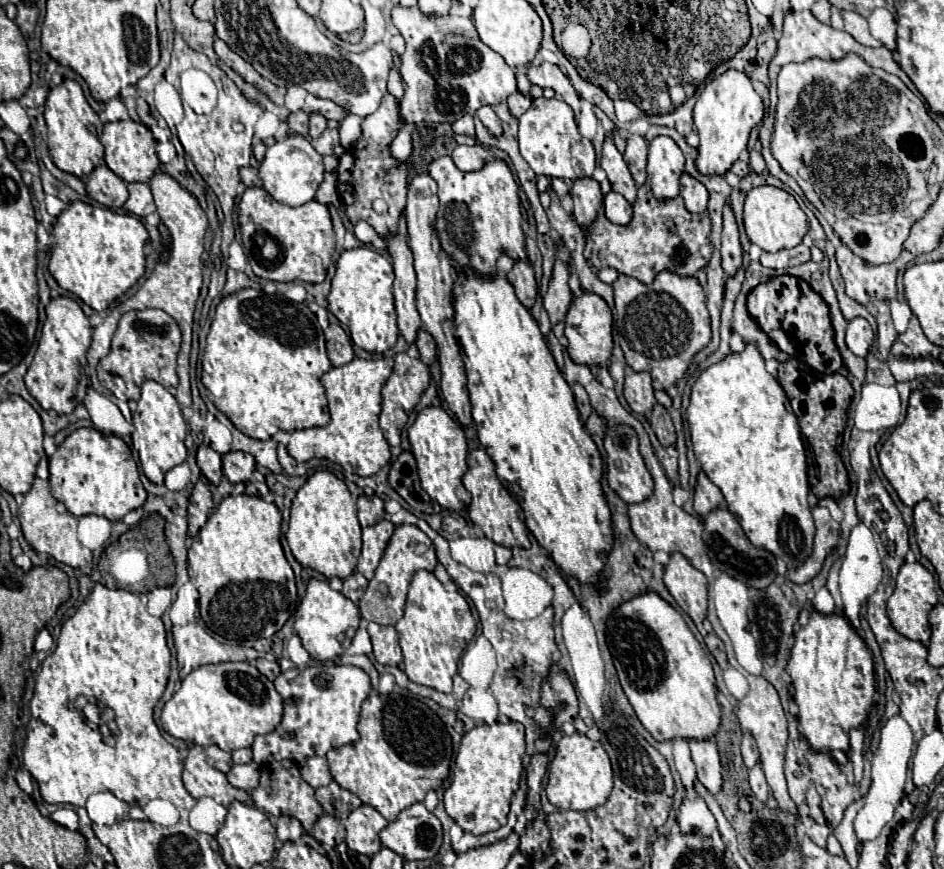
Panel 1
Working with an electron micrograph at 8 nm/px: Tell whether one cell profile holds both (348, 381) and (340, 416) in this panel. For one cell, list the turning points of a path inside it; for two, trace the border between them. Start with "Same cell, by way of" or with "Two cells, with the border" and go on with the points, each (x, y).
Same cell, by way of (345, 411)

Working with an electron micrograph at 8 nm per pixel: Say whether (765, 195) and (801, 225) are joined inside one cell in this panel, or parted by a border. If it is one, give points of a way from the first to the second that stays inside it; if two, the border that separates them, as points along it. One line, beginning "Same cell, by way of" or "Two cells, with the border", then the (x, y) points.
Same cell, by way of (783, 209)

